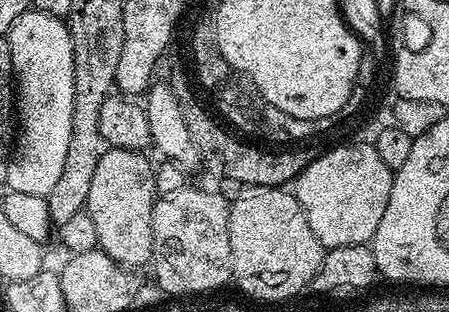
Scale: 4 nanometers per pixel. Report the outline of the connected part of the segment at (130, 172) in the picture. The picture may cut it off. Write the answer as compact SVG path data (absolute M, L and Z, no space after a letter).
M120 147L104 150L101 161L97 161L97 169L93 173L93 182L89 189L86 210L93 217L93 225L97 228L98 249L105 252L121 268L138 269L142 263L151 263L153 249L153 209L155 208L155 172L153 163L141 151L130 151Z

